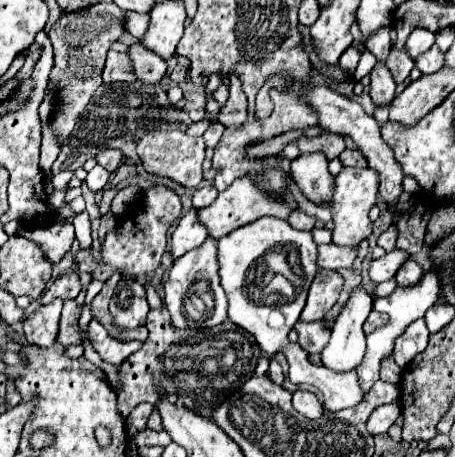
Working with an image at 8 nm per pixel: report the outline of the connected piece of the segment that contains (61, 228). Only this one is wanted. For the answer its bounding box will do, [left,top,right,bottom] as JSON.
[17,223,75,266]

